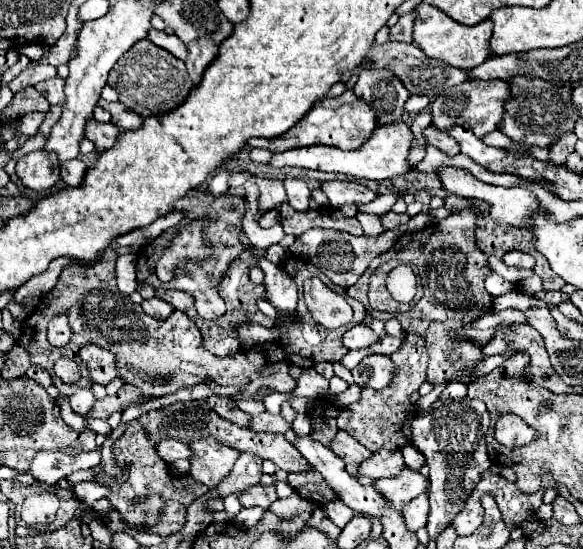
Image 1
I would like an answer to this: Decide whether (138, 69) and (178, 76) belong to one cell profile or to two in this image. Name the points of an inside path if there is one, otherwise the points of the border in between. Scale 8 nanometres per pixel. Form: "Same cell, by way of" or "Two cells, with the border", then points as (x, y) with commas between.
Same cell, by way of (151, 78)

